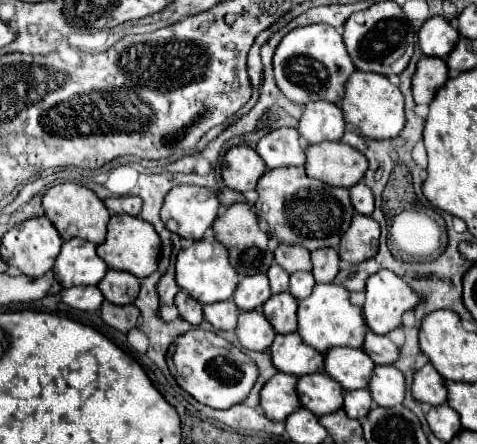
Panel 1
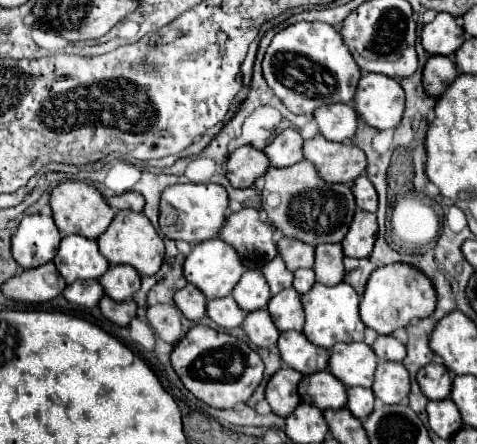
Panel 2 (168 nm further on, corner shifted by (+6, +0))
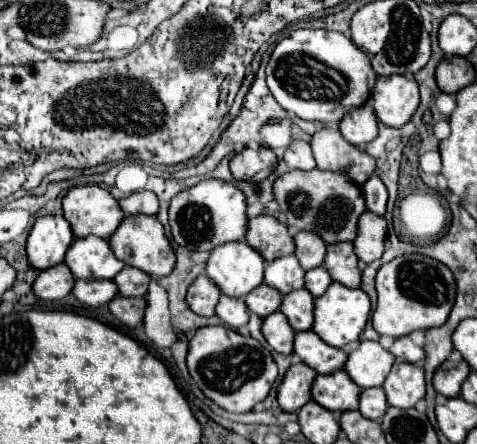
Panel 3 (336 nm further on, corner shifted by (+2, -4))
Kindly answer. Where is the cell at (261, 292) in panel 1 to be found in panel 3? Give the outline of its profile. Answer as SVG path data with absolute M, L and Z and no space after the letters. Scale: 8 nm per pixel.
M262 283L254 291L250 291L250 295L246 295L244 301L252 313L266 317L266 315L278 311L282 295L274 287L268 287L266 283Z

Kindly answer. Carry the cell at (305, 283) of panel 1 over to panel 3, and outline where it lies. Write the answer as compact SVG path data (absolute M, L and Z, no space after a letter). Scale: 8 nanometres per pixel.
M318 267L318 269L310 269L306 271L306 283L304 283L304 289L308 289L314 297L320 297L328 285L332 283L328 271L324 267Z

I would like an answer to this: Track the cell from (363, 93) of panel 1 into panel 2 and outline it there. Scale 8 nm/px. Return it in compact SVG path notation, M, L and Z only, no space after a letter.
M364 73L354 97L354 109L370 127L394 129L404 113L404 89L392 77Z

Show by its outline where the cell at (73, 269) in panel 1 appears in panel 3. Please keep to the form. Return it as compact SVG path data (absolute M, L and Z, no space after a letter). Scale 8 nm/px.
M96 235L74 239L64 263L76 279L114 279L124 267L124 263L112 255L108 241Z

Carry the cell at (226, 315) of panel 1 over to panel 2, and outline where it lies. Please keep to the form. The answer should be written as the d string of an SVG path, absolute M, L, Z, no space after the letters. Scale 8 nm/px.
M222 297L222 299L210 299L208 301L208 317L222 329L234 329L244 321L244 311L236 305L232 297Z

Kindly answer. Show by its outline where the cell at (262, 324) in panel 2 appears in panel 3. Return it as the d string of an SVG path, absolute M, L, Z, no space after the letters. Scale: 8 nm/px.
M274 311L272 315L268 315L262 323L262 333L268 341L268 345L278 351L278 353L284 353L284 355L290 355L292 353L292 343L294 343L294 329L290 327L288 319L280 313L280 311Z

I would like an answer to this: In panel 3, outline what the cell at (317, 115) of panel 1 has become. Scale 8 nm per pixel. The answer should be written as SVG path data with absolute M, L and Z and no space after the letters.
M370 103L346 113L340 121L342 137L352 145L366 145L378 135L378 121Z

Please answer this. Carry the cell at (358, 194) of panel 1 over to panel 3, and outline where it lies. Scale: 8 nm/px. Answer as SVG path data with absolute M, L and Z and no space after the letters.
M372 175L362 185L362 191L364 191L364 199L366 199L366 209L376 215L384 215L386 201L388 201L388 191L386 191L384 183L376 175Z

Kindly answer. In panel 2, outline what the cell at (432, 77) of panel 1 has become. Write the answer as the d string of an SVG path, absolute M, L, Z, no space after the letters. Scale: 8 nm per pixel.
M434 55L424 65L424 89L432 97L440 97L456 77L458 71L450 57Z

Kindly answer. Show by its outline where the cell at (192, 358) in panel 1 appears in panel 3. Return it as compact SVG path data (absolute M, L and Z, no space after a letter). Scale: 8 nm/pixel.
M200 327L190 339L186 365L200 391L230 413L252 411L256 403L266 399L278 377L270 351L250 335L242 335L228 327Z

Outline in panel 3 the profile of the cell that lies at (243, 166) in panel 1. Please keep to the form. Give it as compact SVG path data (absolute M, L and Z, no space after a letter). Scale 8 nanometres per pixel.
M246 147L242 153L232 157L230 171L232 171L236 181L260 183L274 173L276 165L278 165L276 155L270 149L266 149L266 147L258 147L258 149Z

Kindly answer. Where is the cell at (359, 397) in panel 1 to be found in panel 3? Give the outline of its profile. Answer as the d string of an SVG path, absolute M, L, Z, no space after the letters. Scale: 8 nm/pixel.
M374 387L374 389L362 389L360 395L360 407L358 411L372 421L380 421L384 411L386 411L388 403L386 403L386 395L382 391L382 387Z

